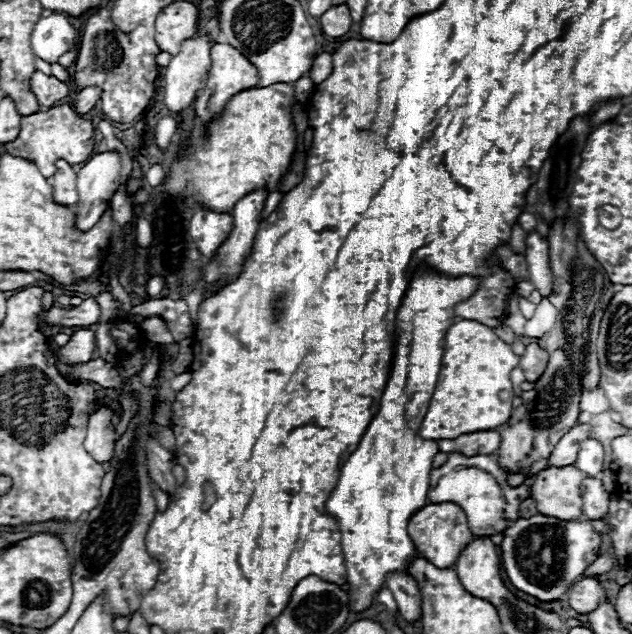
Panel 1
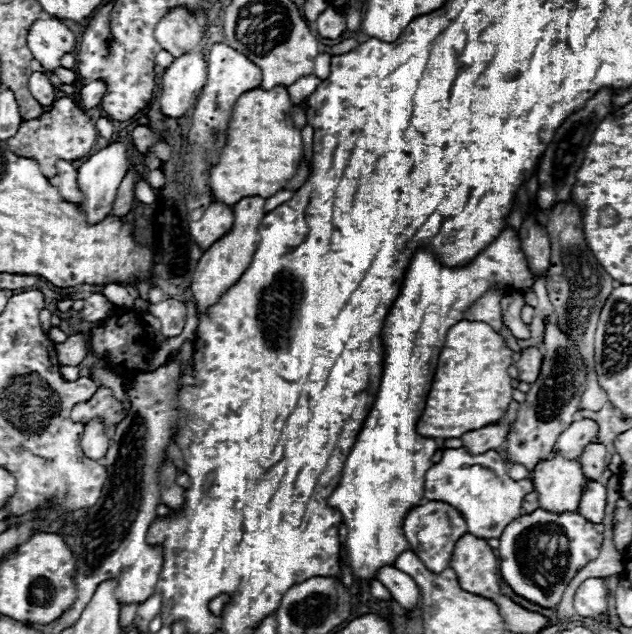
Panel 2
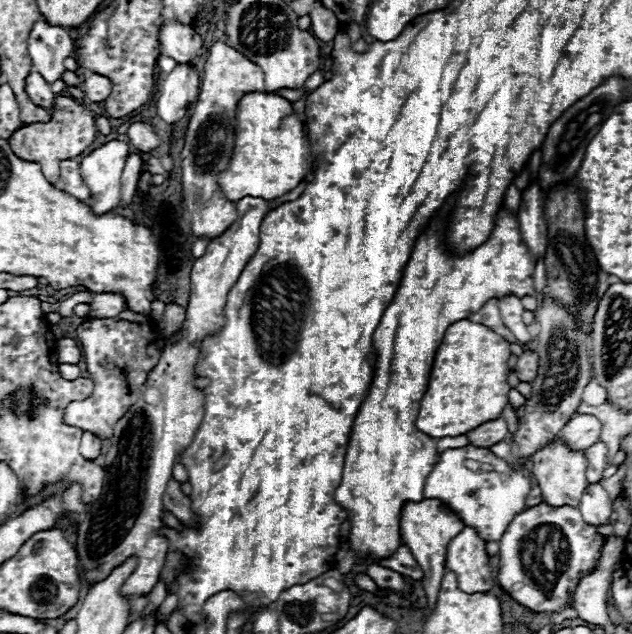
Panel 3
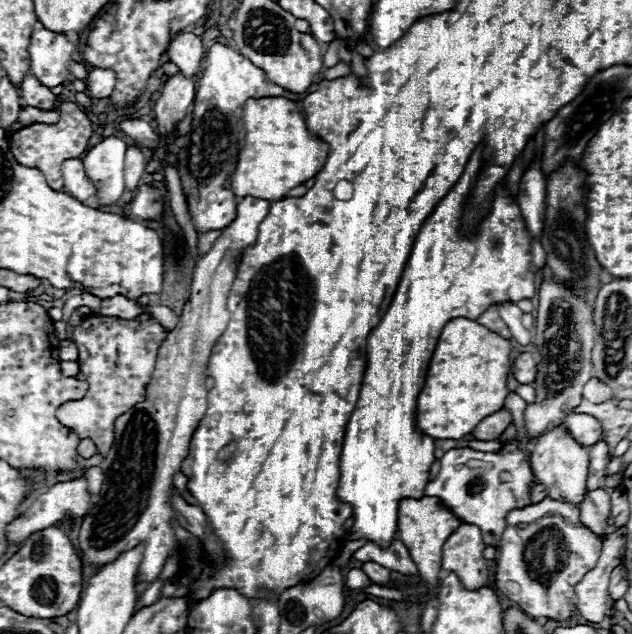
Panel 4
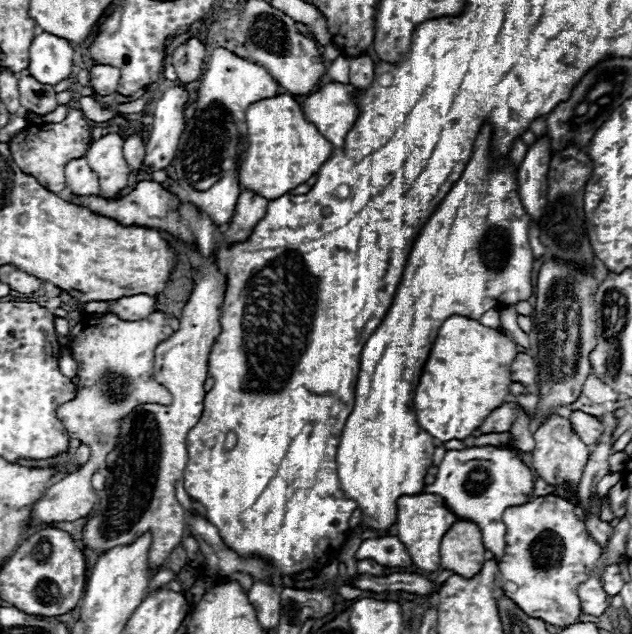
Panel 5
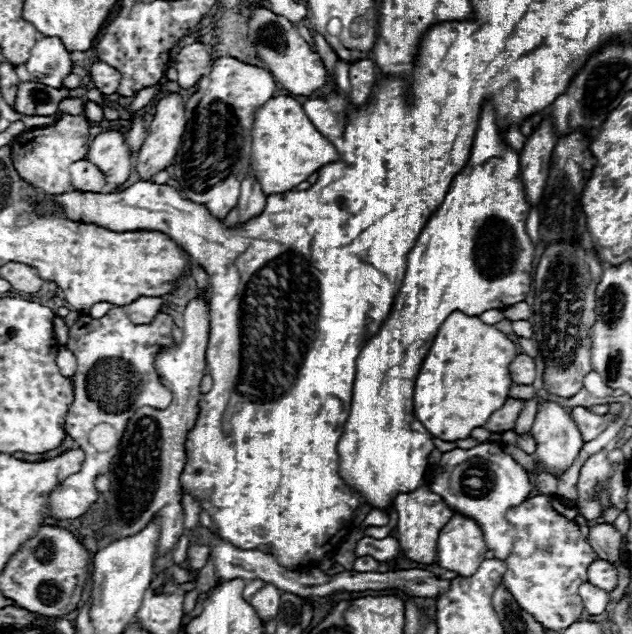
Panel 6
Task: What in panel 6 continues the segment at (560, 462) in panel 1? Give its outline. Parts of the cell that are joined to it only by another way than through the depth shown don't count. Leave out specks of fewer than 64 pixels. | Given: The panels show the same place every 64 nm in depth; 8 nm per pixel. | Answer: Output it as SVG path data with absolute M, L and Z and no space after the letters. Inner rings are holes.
M574 408L570 414L572 414L572 420L576 422L576 426L578 426L584 442L594 440L614 420L614 416L610 416L610 414L598 416L598 414L594 414L594 412L586 410L586 408Z

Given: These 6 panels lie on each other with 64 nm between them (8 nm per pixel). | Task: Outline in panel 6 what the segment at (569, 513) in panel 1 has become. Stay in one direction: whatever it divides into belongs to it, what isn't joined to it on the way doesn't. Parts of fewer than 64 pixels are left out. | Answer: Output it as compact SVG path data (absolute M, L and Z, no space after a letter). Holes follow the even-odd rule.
M544 402L542 404L542 408L536 414L536 420L532 424L530 434L536 440L536 452L534 452L536 460L542 460L544 462L544 470L548 474L556 476L556 478L564 470L568 470L572 466L572 462L578 458L578 454L580 454L580 450L584 446L584 442L580 438L580 432L576 428L574 420L570 418L570 414L562 406L554 404L554 402Z

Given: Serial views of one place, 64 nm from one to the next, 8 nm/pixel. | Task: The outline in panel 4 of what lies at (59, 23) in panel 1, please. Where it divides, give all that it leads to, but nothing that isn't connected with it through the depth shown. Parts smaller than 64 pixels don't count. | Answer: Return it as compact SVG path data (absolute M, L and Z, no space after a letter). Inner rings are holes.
M38 28L32 32L28 54L30 54L30 72L46 86L54 88L70 76L68 60L74 46L66 34L52 32L48 28Z

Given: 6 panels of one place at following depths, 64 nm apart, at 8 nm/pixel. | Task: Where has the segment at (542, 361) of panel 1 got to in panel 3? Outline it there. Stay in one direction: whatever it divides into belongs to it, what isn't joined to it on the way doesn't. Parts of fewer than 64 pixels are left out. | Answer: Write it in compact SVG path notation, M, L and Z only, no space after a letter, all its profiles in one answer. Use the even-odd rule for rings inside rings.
M526 350L524 354L520 354L514 372L520 378L520 382L530 384L536 378L536 372L538 372L538 354L532 352L532 350Z

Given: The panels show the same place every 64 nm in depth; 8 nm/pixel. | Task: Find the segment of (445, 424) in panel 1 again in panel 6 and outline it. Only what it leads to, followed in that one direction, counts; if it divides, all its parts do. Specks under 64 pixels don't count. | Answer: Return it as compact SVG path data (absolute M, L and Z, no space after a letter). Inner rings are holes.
M452 312L444 324L438 328L438 334L432 342L428 356L422 362L414 384L414 414L422 426L440 440L462 440L478 426L484 426L492 412L496 412L506 400L512 386L508 366L518 356L518 346L494 326L482 324L476 316L466 316L462 312Z

